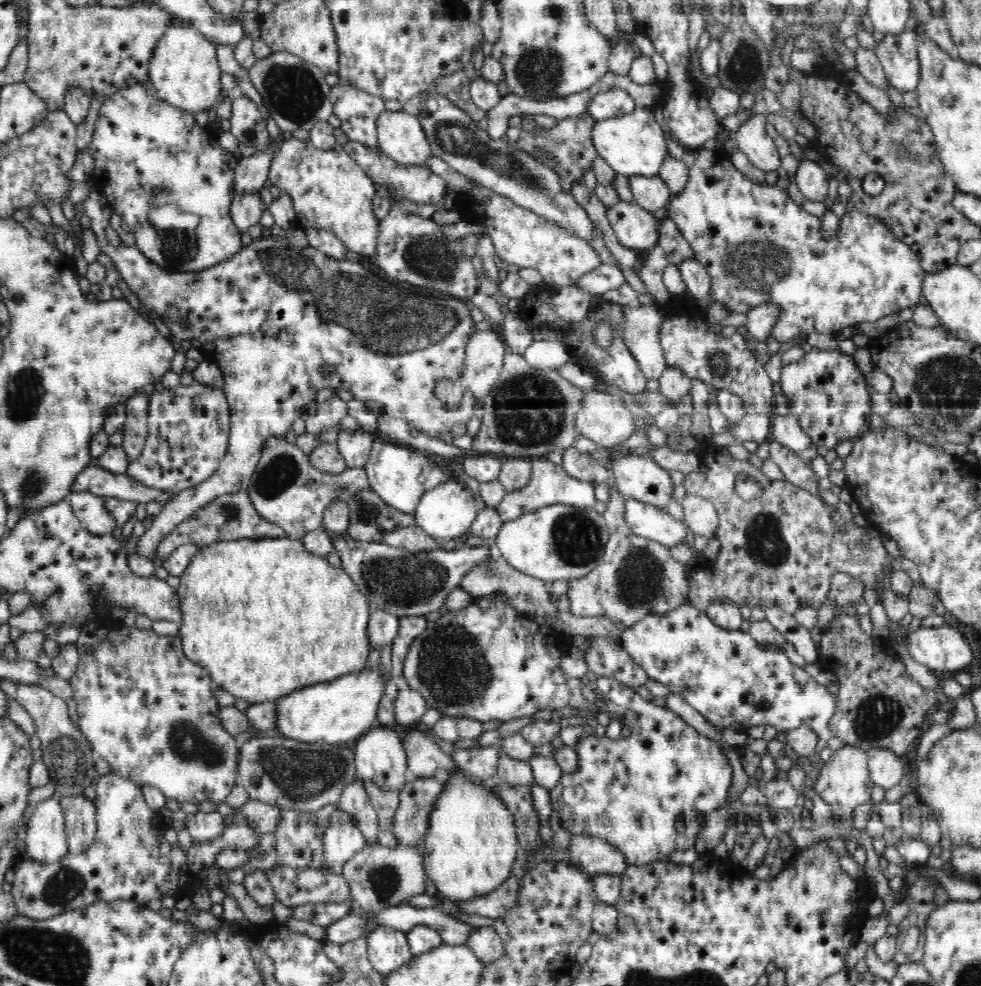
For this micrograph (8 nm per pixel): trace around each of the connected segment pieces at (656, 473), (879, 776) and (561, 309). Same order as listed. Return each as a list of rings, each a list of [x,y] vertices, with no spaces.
[[[616,455],[610,472],[617,489],[626,498],[658,508],[667,508],[672,502],[672,477],[646,455]]]
[[[884,747],[870,748],[866,750],[866,754],[869,775],[876,786],[886,790],[900,784],[906,773],[902,757]]]
[[[576,285],[559,288],[552,296],[552,311],[567,323],[580,322],[589,312],[595,294]]]

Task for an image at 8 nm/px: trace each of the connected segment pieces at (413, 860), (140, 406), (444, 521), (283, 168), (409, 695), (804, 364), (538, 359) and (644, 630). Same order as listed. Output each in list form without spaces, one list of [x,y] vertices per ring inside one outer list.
[[[382,842],[372,846],[366,844],[356,852],[340,872],[347,880],[355,906],[363,908],[365,912],[378,914],[390,906],[402,904],[407,898],[424,894],[426,883],[430,880],[425,874],[423,851],[423,843],[418,846],[386,846]]]
[[[142,392],[132,396],[126,402],[126,420],[121,430],[123,442],[121,447],[127,453],[129,464],[140,458],[148,434],[148,406],[150,395]]]
[[[452,476],[448,482],[432,488],[422,496],[413,516],[415,517],[416,527],[441,542],[447,542],[456,536],[467,533],[479,512],[480,508],[471,494],[471,490]]]
[[[287,136],[274,153],[269,179],[282,193],[290,195],[295,218],[302,229],[329,230],[348,250],[360,255],[375,254],[380,224],[373,211],[376,188],[364,169],[344,152],[340,144],[330,150],[320,150],[310,140]]]
[[[412,688],[399,690],[398,696],[394,698],[394,713],[396,713],[396,722],[405,728],[419,726],[419,721],[428,710],[426,699]]]
[[[813,348],[799,360],[781,368],[780,382],[789,414],[796,416],[813,443],[834,449],[841,440],[852,440],[870,430],[872,402],[868,384],[852,355]]]
[[[532,341],[523,354],[530,366],[539,369],[560,370],[571,356],[566,343],[560,341]]]
[[[689,603],[674,611],[645,616],[630,628],[624,629],[620,638],[628,654],[642,666],[652,681],[667,686],[670,693],[684,696],[690,706],[716,727],[746,732],[752,726],[769,724],[780,732],[806,725],[818,734],[818,752],[834,736],[829,728],[829,720],[835,715],[836,701],[828,687],[820,685],[803,667],[794,665],[781,648],[760,644],[749,632],[722,628],[706,612]]]

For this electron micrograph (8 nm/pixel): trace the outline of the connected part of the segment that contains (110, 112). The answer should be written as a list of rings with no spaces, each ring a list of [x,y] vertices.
[[[140,82],[126,86],[126,88],[120,88],[118,92],[110,94],[104,100],[104,104],[100,108],[99,120],[96,122],[93,136],[87,148],[88,154],[94,159],[95,166],[89,183],[101,191],[108,199],[108,204],[113,209],[113,212],[121,216],[126,228],[134,234],[135,246],[146,256],[147,260],[150,260],[170,273],[200,272],[201,270],[206,270],[206,268],[212,268],[214,264],[220,264],[224,260],[235,256],[239,251],[242,251],[242,234],[233,223],[229,211],[233,198],[236,196],[235,192],[233,192],[235,189],[233,188],[234,172],[229,169],[229,164],[233,164],[232,162],[236,166],[234,154],[221,147],[210,128],[201,128],[198,126],[195,116],[192,113],[182,111],[164,102],[157,95],[157,90],[150,82],[144,82],[144,84]]]

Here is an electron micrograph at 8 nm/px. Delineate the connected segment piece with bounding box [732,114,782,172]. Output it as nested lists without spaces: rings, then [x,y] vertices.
[[[754,114],[732,134],[736,147],[761,171],[774,172],[780,168],[782,156],[778,153],[774,139],[766,132],[767,116]]]

